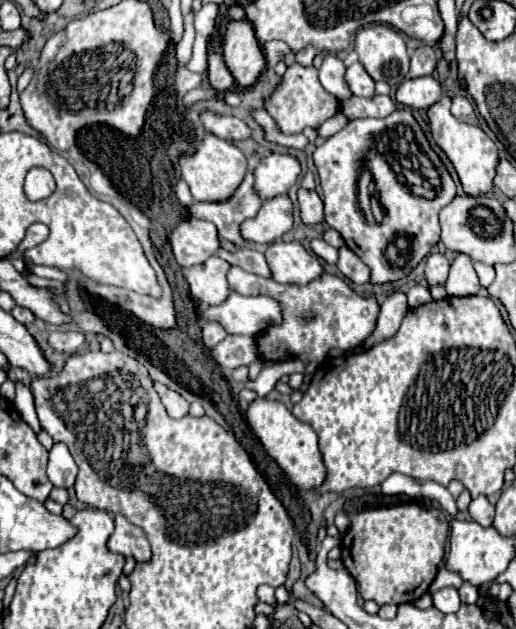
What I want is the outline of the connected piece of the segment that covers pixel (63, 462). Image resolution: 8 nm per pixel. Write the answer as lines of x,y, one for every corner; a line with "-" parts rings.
55,442
49,450
49,466
47,476
55,486
71,488
77,478
77,464
69,452
69,448
63,442

